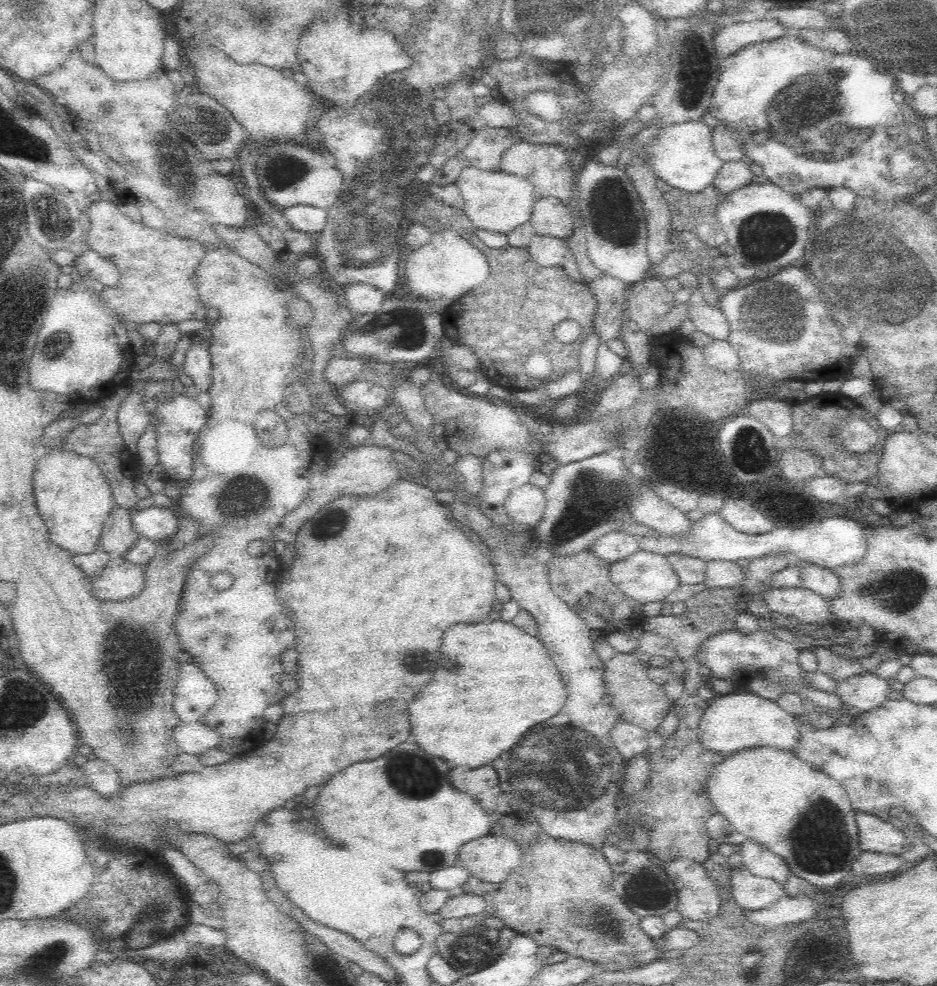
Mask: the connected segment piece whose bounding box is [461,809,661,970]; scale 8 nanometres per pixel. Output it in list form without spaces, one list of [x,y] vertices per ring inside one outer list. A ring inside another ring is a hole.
[[[519,809],[513,813],[502,814],[493,823],[494,828],[489,834],[498,834],[494,830],[500,828],[504,837],[519,844],[523,850],[524,862],[523,869],[519,873],[510,875],[505,881],[487,883],[470,875],[468,882],[461,886],[464,893],[474,892],[484,897],[485,913],[489,917],[502,921],[504,928],[510,928],[516,934],[526,934],[539,946],[567,952],[569,956],[600,964],[604,969],[627,970],[650,964],[653,960],[660,958],[658,942],[644,933],[640,918],[615,893],[613,887],[615,873],[610,869],[610,864],[600,849],[584,843],[551,838],[541,826],[538,826],[538,819],[530,810]]]

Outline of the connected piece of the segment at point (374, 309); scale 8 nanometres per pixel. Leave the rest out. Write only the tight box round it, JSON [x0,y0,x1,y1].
[342,283,384,315]

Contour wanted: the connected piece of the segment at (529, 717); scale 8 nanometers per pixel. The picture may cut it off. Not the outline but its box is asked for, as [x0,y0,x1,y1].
[410,619,566,768]

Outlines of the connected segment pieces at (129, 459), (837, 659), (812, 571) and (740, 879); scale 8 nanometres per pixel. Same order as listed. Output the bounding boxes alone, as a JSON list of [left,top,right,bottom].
[[60,382,141,509],[812,647,865,681],[798,561,840,600],[728,865,785,910]]

